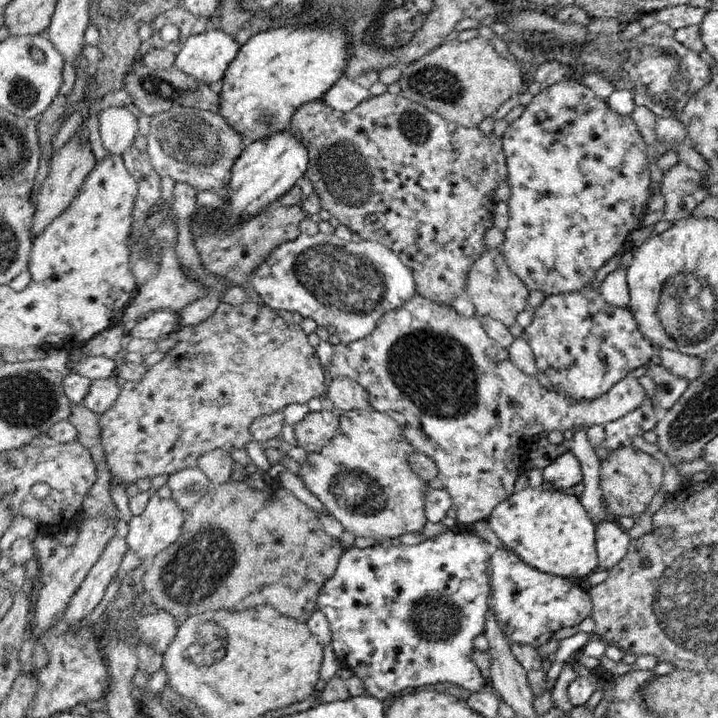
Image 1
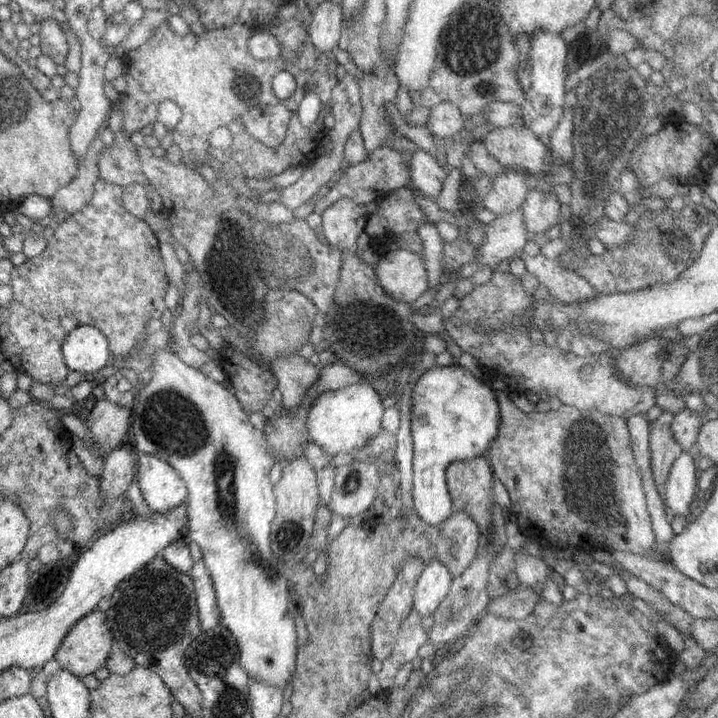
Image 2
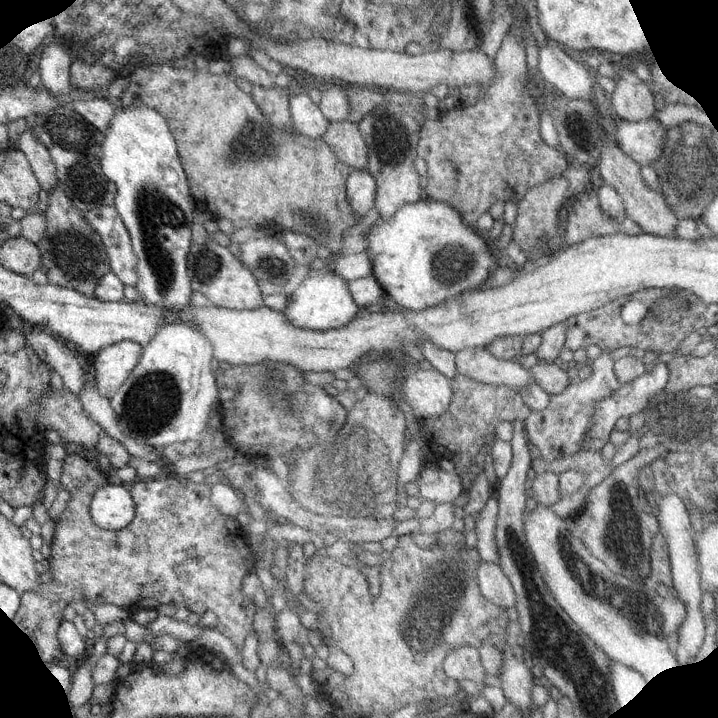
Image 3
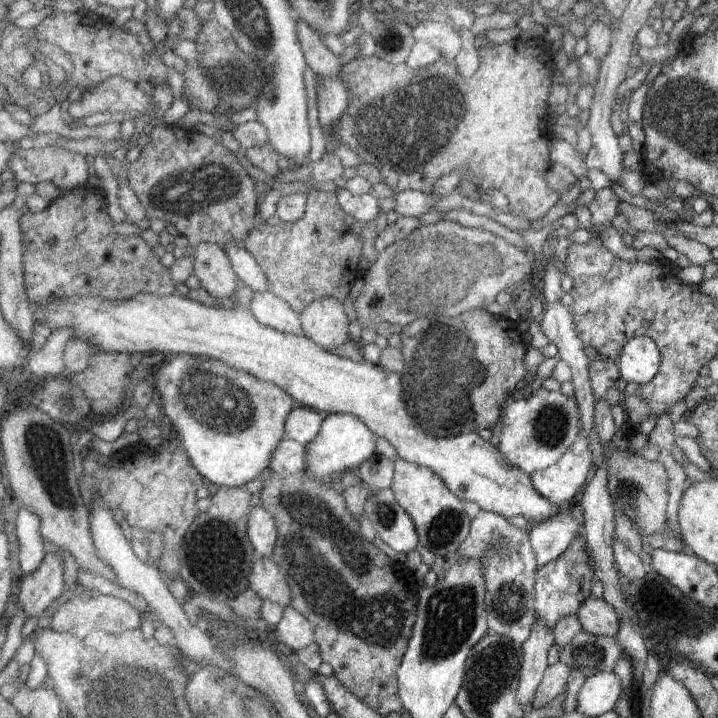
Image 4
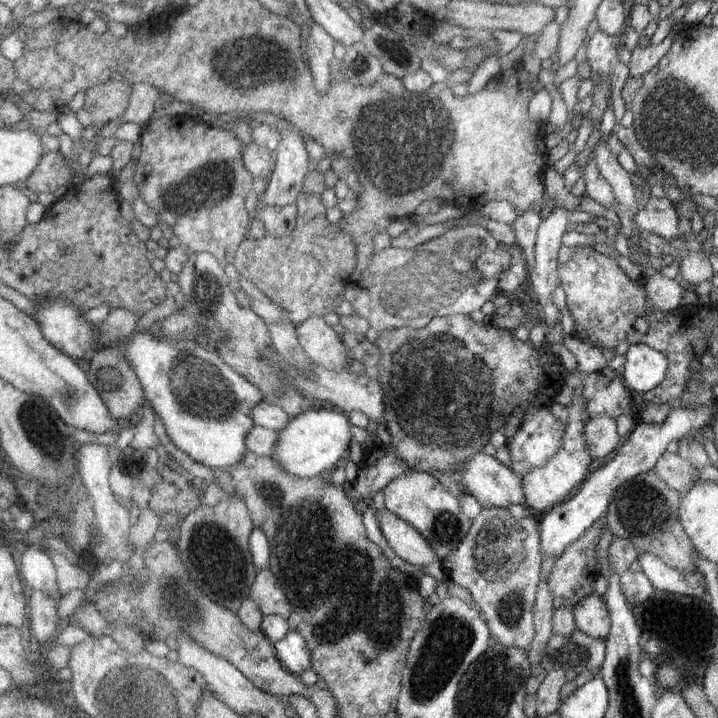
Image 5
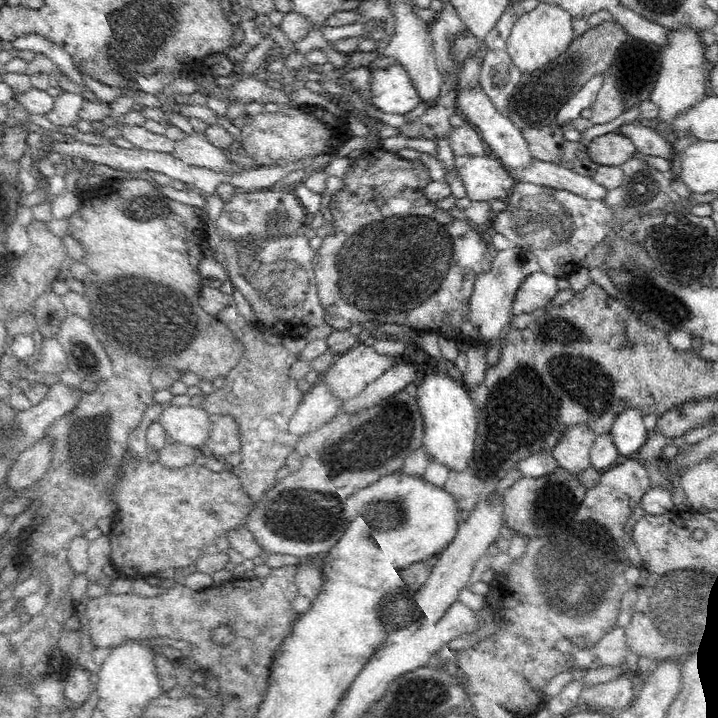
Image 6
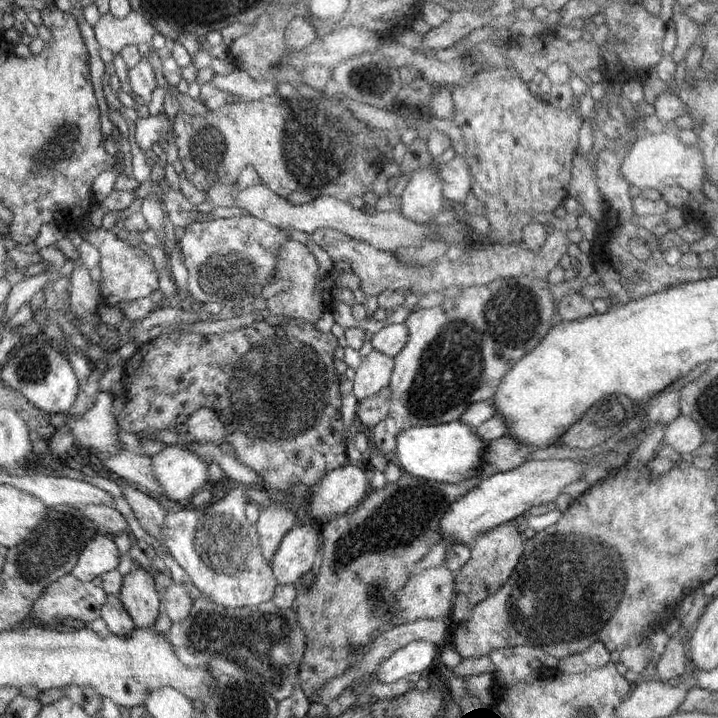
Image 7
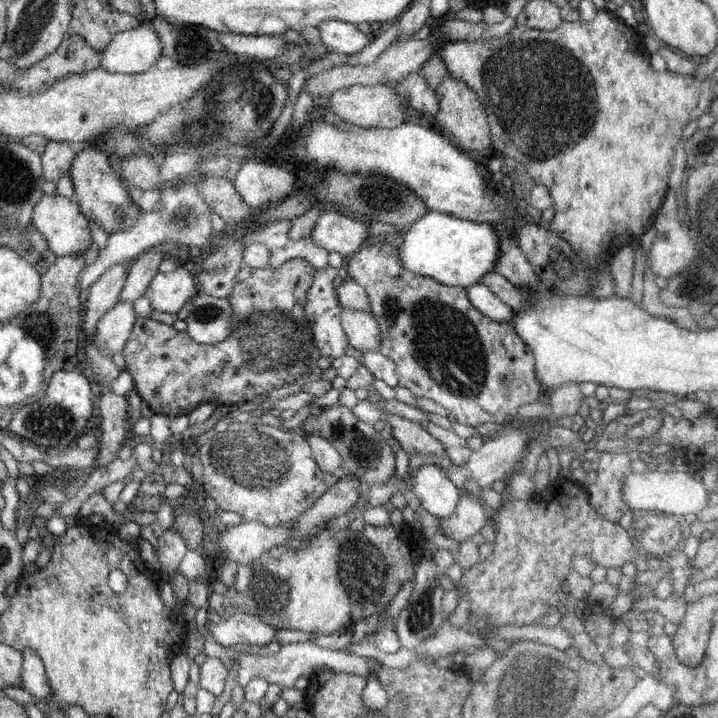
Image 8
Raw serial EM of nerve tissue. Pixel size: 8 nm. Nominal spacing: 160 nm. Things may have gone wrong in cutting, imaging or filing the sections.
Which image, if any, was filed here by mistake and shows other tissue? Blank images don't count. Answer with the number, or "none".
1

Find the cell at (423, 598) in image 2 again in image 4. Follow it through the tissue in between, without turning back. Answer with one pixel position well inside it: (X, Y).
(295, 631)

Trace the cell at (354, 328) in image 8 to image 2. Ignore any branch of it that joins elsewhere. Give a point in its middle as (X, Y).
(400, 275)

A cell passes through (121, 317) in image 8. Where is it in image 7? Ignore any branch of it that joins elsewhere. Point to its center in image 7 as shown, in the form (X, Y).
(95, 429)

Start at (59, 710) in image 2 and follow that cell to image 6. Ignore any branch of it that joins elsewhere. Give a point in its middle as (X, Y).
(707, 161)

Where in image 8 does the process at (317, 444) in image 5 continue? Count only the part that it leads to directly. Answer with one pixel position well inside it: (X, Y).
(457, 252)

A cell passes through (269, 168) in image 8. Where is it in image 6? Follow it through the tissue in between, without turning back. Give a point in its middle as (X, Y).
(536, 290)

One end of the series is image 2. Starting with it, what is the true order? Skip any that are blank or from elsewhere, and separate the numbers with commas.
2, 3, 4, 5, 6, 7, 8

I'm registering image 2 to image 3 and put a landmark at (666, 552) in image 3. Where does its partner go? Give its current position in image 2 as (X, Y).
(522, 13)

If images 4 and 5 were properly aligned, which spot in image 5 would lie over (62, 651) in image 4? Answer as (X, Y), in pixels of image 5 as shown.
(79, 648)

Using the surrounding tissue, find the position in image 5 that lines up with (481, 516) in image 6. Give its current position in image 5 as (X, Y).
(201, 478)

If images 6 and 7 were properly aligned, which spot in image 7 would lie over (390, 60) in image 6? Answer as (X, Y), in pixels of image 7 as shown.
(17, 375)

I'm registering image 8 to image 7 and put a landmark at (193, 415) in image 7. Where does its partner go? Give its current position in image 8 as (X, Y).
(182, 335)

